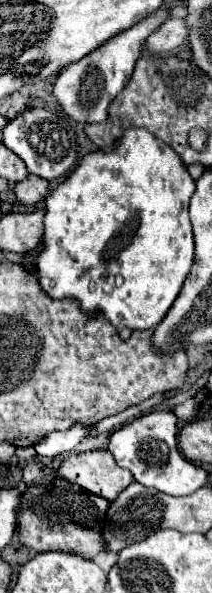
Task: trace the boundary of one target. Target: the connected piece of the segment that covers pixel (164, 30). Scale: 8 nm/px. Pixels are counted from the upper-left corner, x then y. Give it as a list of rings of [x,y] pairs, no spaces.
[[[167,19],[159,31],[151,33],[145,47],[153,53],[169,53],[187,41],[187,25],[183,19]]]

